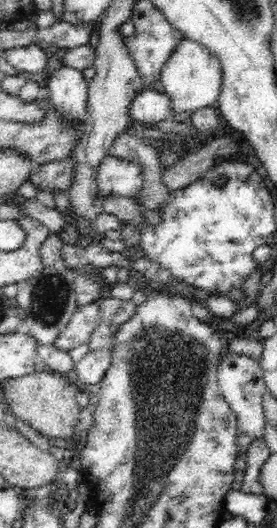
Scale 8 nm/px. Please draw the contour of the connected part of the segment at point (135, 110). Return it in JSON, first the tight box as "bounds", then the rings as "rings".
{"bounds":[130,89,171,130],"rings":[[[147,89],[134,95],[130,103],[131,127],[151,130],[152,124],[167,119],[171,113],[169,96],[164,92]]]}

